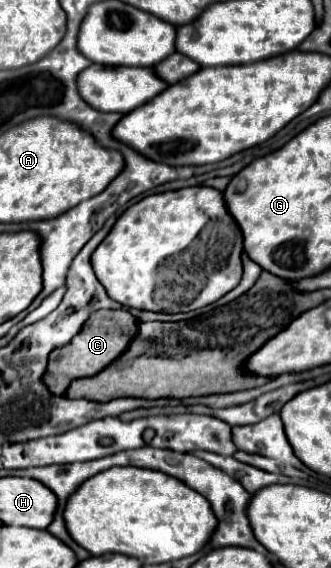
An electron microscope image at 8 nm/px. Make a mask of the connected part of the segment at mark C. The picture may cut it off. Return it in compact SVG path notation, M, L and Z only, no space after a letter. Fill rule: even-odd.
M126 309L96 311L94 315L90 315L90 319L82 327L82 331L66 347L58 347L50 353L44 383L48 385L48 389L54 395L66 395L66 391L74 379L92 377L92 375L100 373L104 367L108 367L114 359L118 359L130 347L136 333L138 333L138 319L130 311L126 311Z

